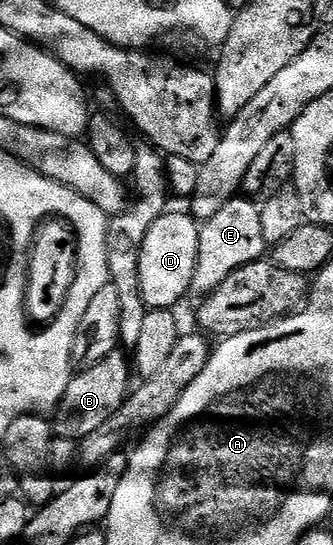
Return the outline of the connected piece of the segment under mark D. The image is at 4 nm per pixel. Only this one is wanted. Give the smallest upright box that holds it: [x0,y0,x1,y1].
[138,210,201,311]

